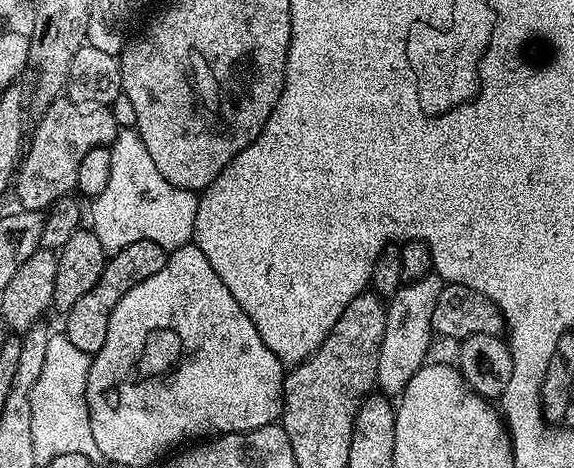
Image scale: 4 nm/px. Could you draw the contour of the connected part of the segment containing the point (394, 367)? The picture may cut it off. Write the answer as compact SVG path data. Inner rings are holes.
M430 273L419 281L400 286L388 300L385 309L387 325L383 333L383 345L379 349L376 382L376 386L386 396L400 396L407 381L411 381L411 377L415 377L417 370L425 366L430 358L429 346L432 345L433 339L435 340L432 314L435 313L435 301L439 301L439 293L445 285L446 282L440 275Z

